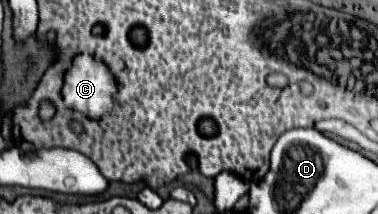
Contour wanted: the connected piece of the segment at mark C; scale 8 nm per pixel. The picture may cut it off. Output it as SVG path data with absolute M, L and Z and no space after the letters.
M88 54L74 58L62 88L62 96L70 108L98 120L110 114L114 94L116 82L100 60Z

